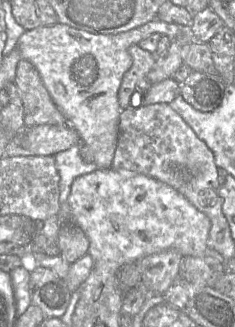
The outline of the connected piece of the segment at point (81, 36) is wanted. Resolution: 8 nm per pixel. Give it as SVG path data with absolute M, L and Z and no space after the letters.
M156 18L123 33L100 35L57 22L54 25L26 30L20 36L17 48L21 58L31 62L38 70L54 104L76 129L82 143L93 150L97 168L110 169L117 147L122 111L118 91L124 74L132 66L129 47L153 33L166 35L172 40L182 34L182 28L189 27Z

